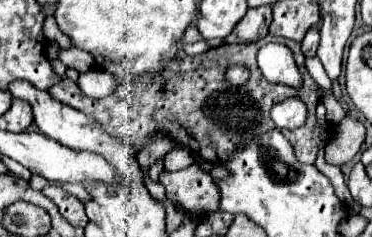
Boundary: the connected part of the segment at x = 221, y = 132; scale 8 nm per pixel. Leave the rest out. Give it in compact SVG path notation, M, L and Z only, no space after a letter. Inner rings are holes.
M265 36L253 44L221 44L219 48L211 48L201 56L181 56L175 60L169 60L161 72L147 72L143 74L135 84L123 82L115 88L111 96L105 98L89 98L85 96L79 86L65 78L49 92L53 98L61 100L63 104L69 104L87 116L93 116L95 120L101 122L101 126L111 134L111 136L121 136L123 140L129 140L129 144L135 146L135 150L143 148L147 140L151 140L155 134L165 132L171 136L177 144L189 148L193 154L197 154L199 160L205 162L221 162L225 156L231 156L235 148L239 148L245 140L251 140L253 136L261 132L269 132L275 128L269 112L271 108L281 102L283 98L299 98L307 106L307 120L305 126L297 130L281 130L281 134L293 144L297 160L305 164L313 164L317 156L317 146L321 136L325 140L329 138L331 124L327 124L327 132L321 132L319 122L315 118L315 106L313 102L313 86L315 80L307 72L303 64L305 56L301 52L301 44L285 38L275 38L275 36ZM269 42L279 42L285 44L293 56L295 64L303 76L303 86L301 88L291 88L285 84L273 84L263 78L259 66L257 66L257 48L269 44ZM229 64L247 64L251 70L251 78L245 86L233 88L225 82L225 70Z

